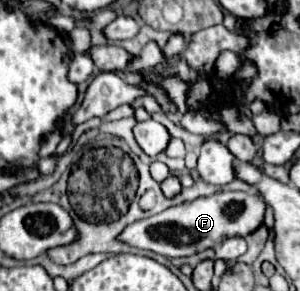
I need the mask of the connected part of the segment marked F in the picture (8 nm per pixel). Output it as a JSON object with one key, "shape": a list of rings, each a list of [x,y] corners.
{"shape":[[[219,192],[207,198],[197,198],[195,202],[189,204],[173,206],[157,216],[143,218],[135,224],[129,224],[117,238],[127,246],[139,250],[153,250],[169,258],[191,256],[195,252],[219,244],[223,238],[247,236],[255,232],[263,222],[263,214],[265,214],[265,202],[259,194]]]}

